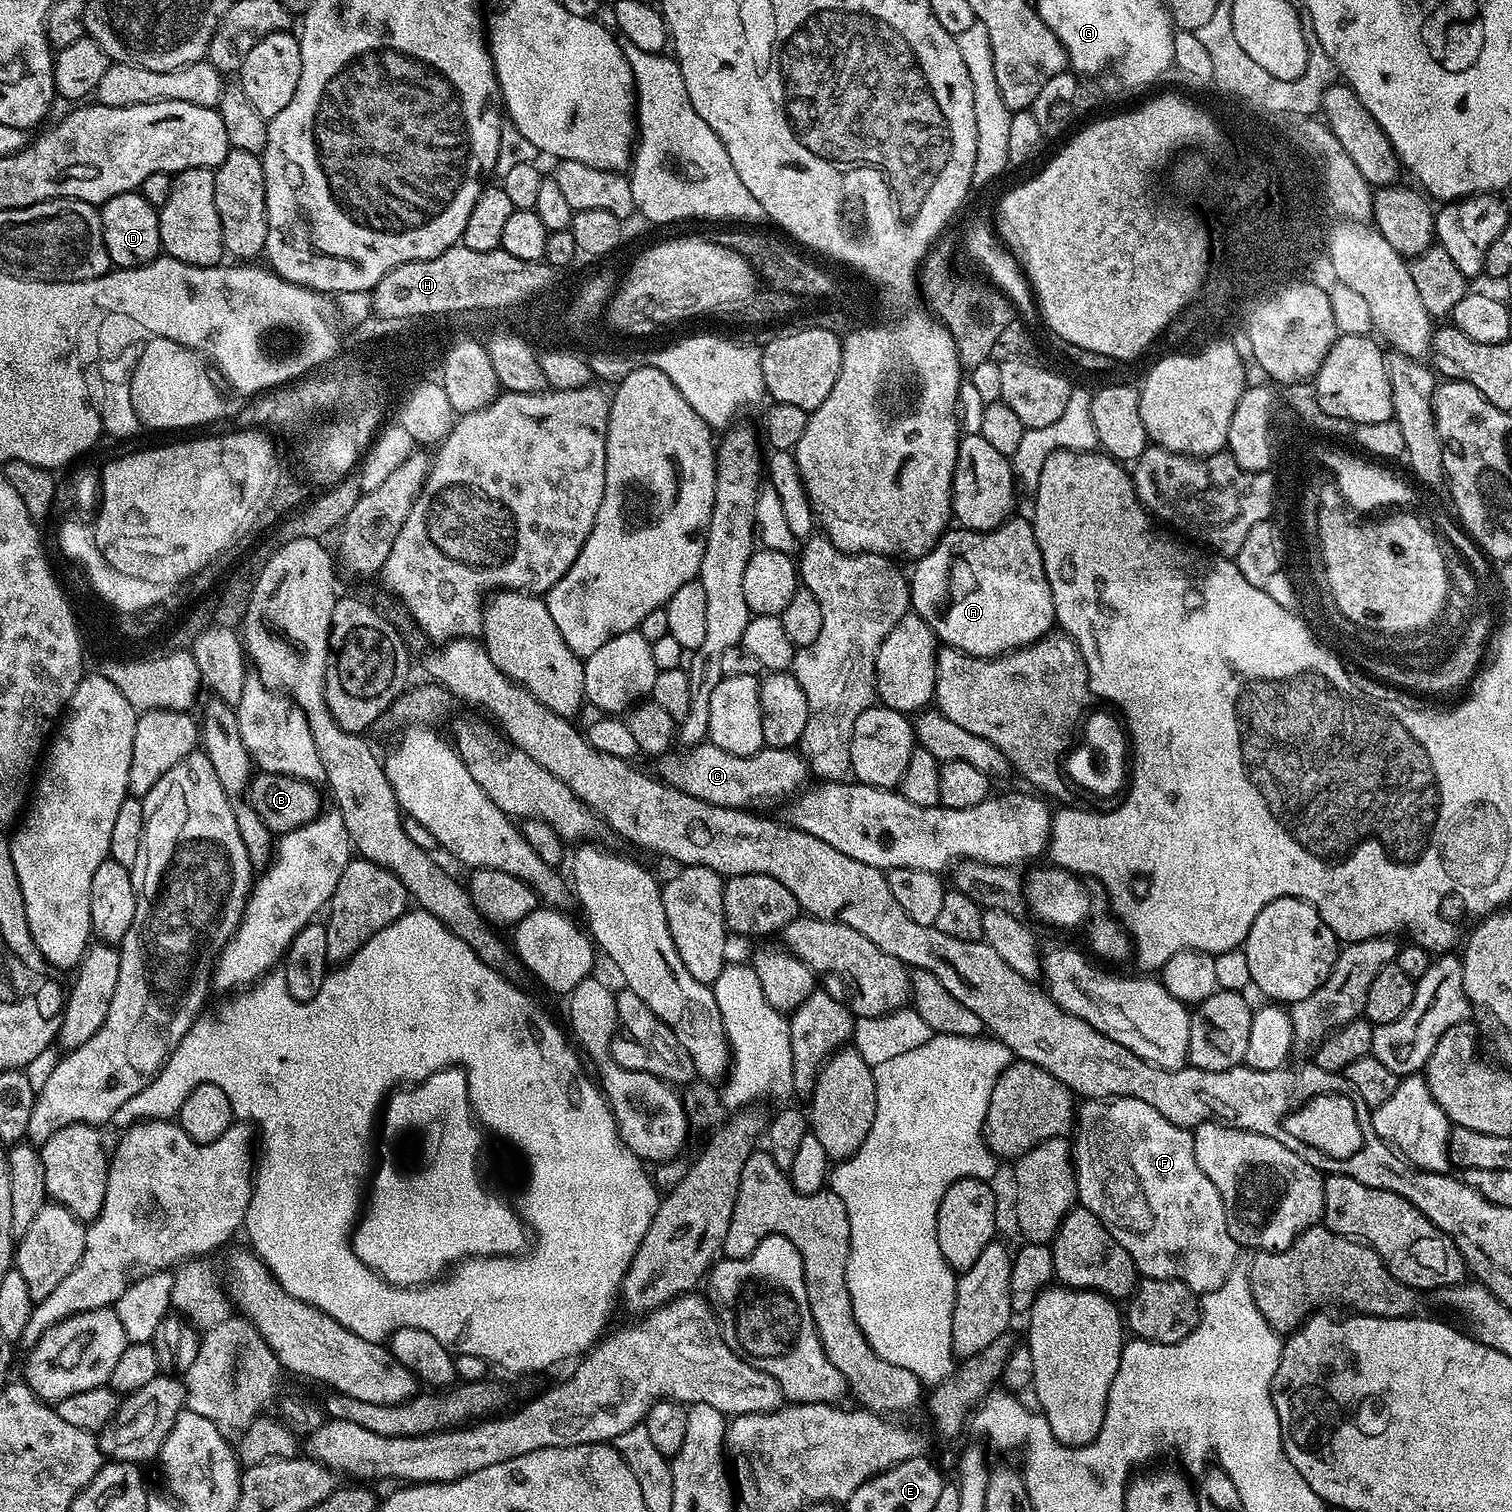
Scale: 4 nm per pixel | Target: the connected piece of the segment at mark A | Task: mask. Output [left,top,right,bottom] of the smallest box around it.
[910,519,1056,656]

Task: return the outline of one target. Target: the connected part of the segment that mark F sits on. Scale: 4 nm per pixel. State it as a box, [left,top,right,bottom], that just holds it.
[1072,1096,1238,1294]

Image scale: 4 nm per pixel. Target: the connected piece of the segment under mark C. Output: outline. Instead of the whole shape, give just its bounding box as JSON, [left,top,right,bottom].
[655,742,810,809]

